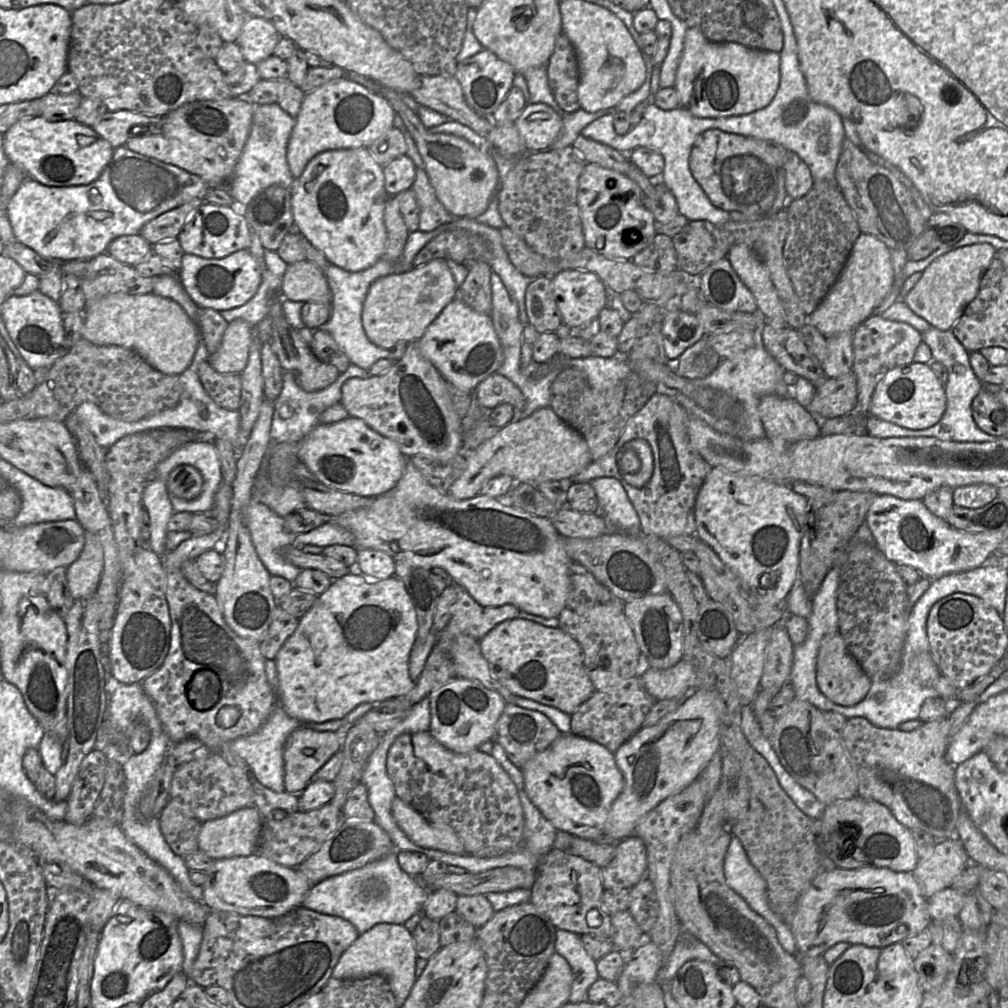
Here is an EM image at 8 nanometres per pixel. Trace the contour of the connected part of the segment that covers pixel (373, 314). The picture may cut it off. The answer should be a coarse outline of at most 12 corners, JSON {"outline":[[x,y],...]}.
{"outline":[[442,258],[378,278],[362,311],[389,350],[418,341],[457,288]]}

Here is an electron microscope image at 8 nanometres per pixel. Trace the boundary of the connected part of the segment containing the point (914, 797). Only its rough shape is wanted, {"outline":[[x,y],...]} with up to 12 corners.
{"outline":[[947,717],[838,732],[857,795],[909,830],[956,837]]}

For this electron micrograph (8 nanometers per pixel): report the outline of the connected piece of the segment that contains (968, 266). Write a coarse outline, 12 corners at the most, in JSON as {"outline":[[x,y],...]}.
{"outline":[[975,243],[936,258],[899,299],[950,330],[976,297],[996,249]]}

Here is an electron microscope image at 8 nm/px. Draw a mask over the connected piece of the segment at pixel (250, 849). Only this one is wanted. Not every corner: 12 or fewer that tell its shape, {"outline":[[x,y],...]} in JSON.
{"outline":[[253,807],[201,823],[198,847],[214,860],[257,852]]}

